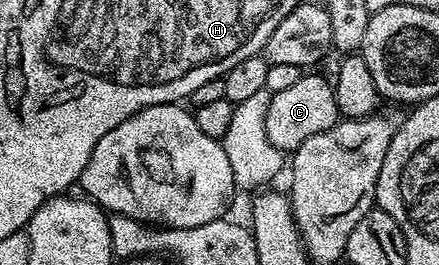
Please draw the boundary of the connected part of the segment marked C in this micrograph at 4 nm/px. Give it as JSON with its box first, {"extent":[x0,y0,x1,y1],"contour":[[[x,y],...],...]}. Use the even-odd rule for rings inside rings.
{"extent":[264,74,339,154],"contour":[[[304,74],[300,82],[271,95],[268,118],[264,118],[264,130],[268,130],[268,142],[272,142],[272,146],[276,146],[284,154],[293,154],[300,146],[304,146],[304,142],[308,142],[308,138],[328,130],[339,119],[334,86],[324,82],[318,75]]]}

